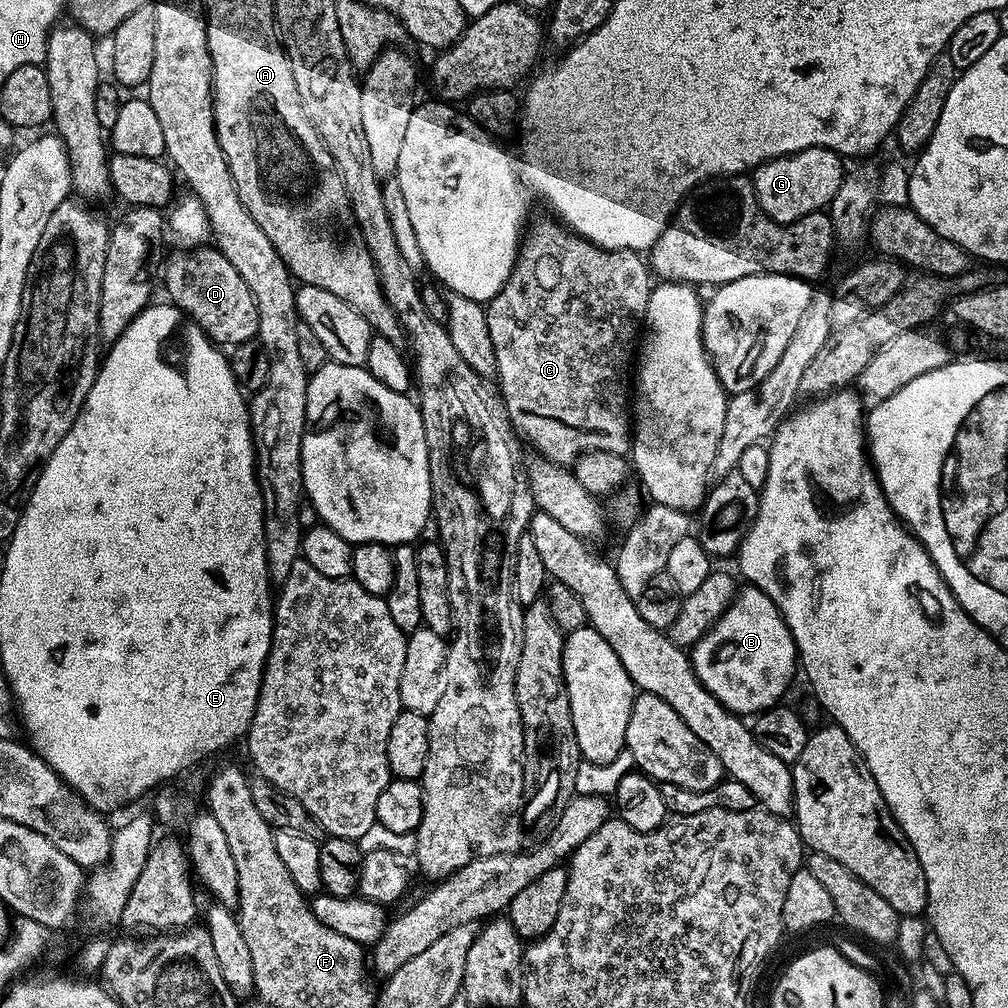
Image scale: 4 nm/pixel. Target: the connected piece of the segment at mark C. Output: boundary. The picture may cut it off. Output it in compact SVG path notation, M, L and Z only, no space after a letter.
M533 219L527 225L520 241L520 250L516 253L516 265L506 282L506 286L502 286L499 294L493 300L487 301L486 304L486 321L490 328L490 337L497 358L495 379L500 380L498 392L504 399L507 419L513 429L516 427L540 451L537 453L543 459L558 465L572 466L581 455L592 451L627 453L632 447L634 431L633 425L630 423L630 369L634 364L634 349L637 347L638 337L642 332L642 321L654 287L653 273L641 253L628 252L627 250L607 252L604 248L582 238L571 228L564 227L555 219L535 220Z

